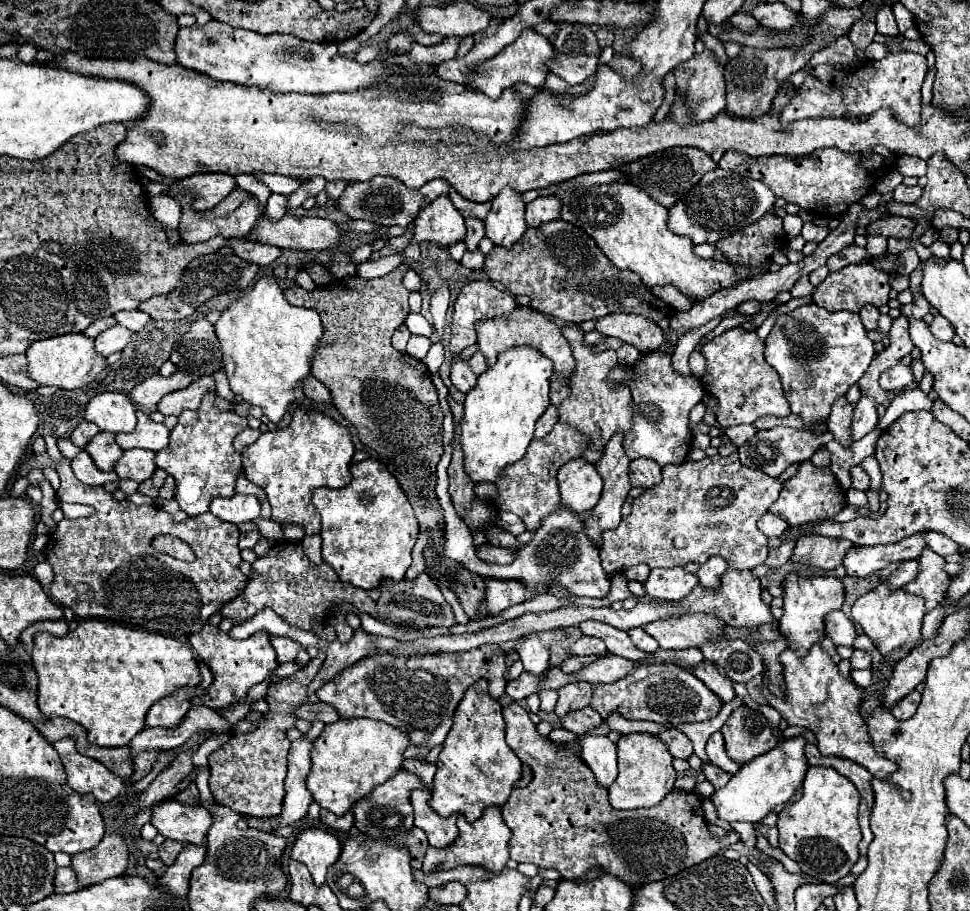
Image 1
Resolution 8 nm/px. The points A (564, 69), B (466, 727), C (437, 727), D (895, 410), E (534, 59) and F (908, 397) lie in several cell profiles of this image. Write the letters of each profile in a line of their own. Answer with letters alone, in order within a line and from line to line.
A
B
C
D F
E

